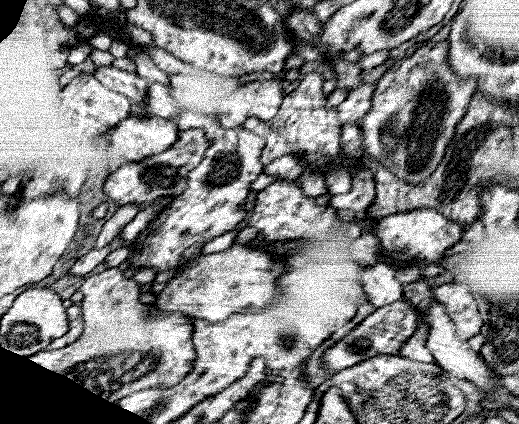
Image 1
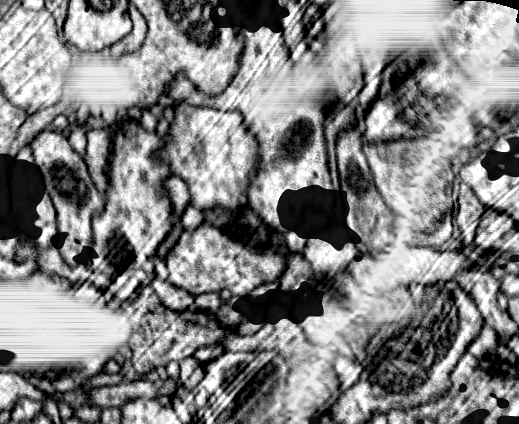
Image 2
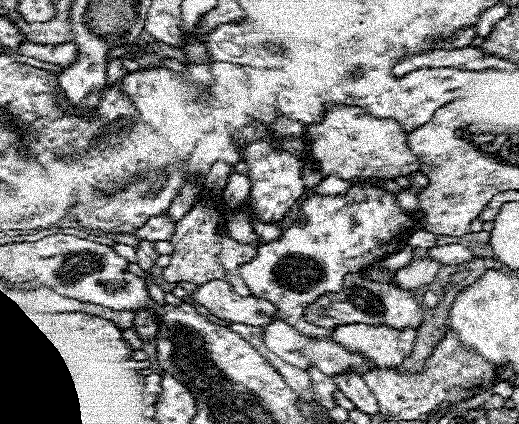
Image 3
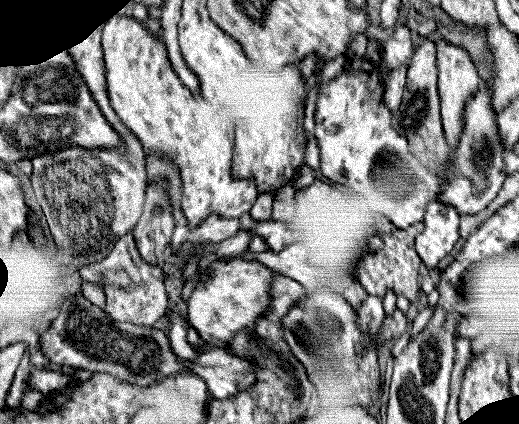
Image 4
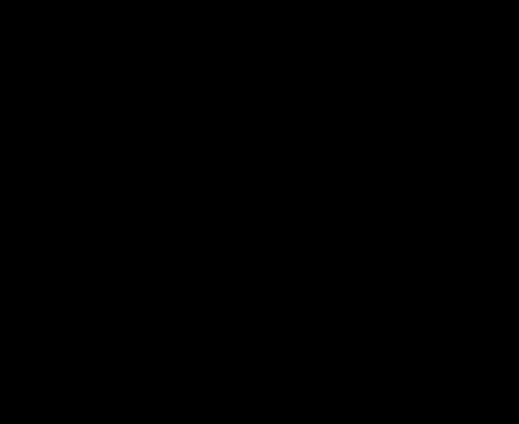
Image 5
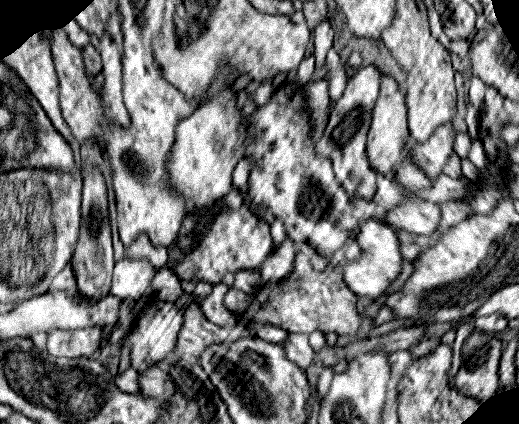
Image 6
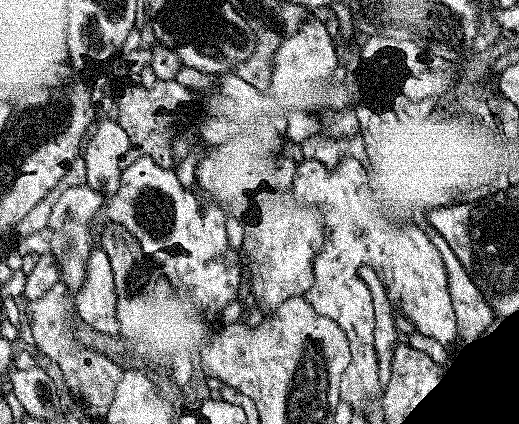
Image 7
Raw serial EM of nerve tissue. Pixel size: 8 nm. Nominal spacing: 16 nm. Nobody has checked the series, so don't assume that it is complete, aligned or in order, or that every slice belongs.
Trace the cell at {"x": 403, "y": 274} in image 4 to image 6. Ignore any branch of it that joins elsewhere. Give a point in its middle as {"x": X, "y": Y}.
{"x": 312, "y": 301}

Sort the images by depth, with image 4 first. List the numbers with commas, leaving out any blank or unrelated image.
4, 7, 3, 1, 6, 2

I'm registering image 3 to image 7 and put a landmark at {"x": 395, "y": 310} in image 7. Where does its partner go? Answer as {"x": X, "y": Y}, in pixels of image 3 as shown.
{"x": 446, "y": 46}

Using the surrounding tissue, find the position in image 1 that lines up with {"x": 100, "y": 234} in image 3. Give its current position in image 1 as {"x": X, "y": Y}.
{"x": 406, "y": 53}

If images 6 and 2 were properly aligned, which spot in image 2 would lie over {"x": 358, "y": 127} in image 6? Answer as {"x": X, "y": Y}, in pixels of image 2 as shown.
{"x": 59, "y": 188}

